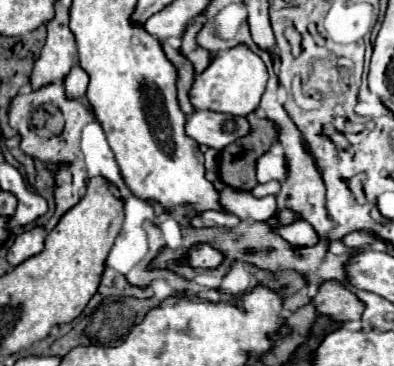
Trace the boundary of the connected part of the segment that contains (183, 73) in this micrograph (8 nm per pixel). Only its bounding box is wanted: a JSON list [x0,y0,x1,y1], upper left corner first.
[162,41,194,113]

